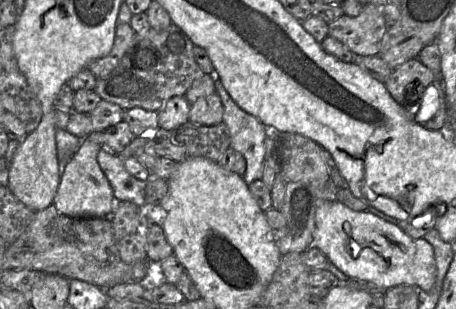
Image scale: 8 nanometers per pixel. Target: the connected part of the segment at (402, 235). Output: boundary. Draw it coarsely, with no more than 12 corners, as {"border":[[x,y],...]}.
{"border":[[318,200],[313,246],[343,273],[430,291],[432,245]]}

